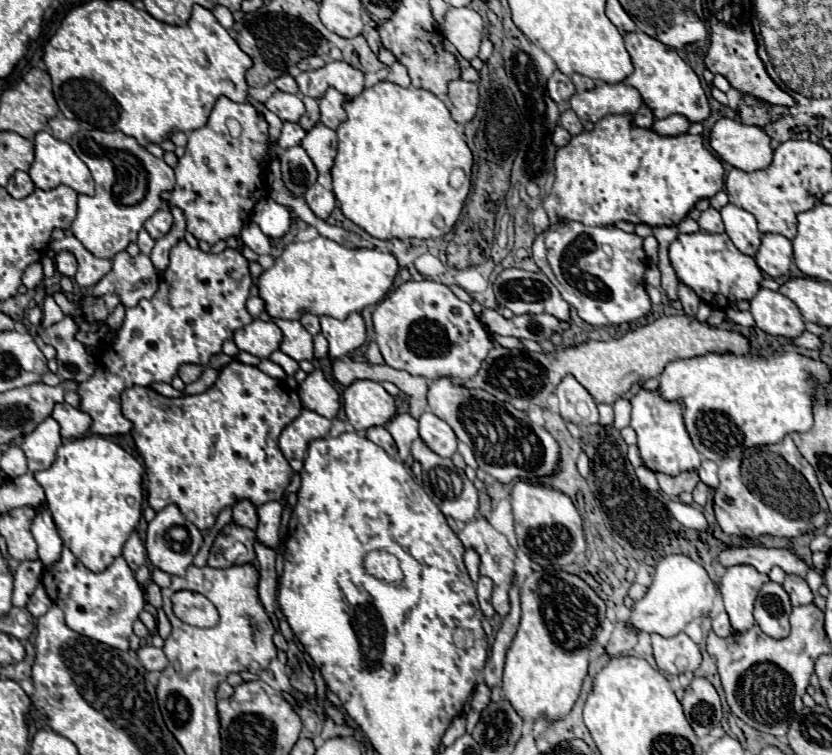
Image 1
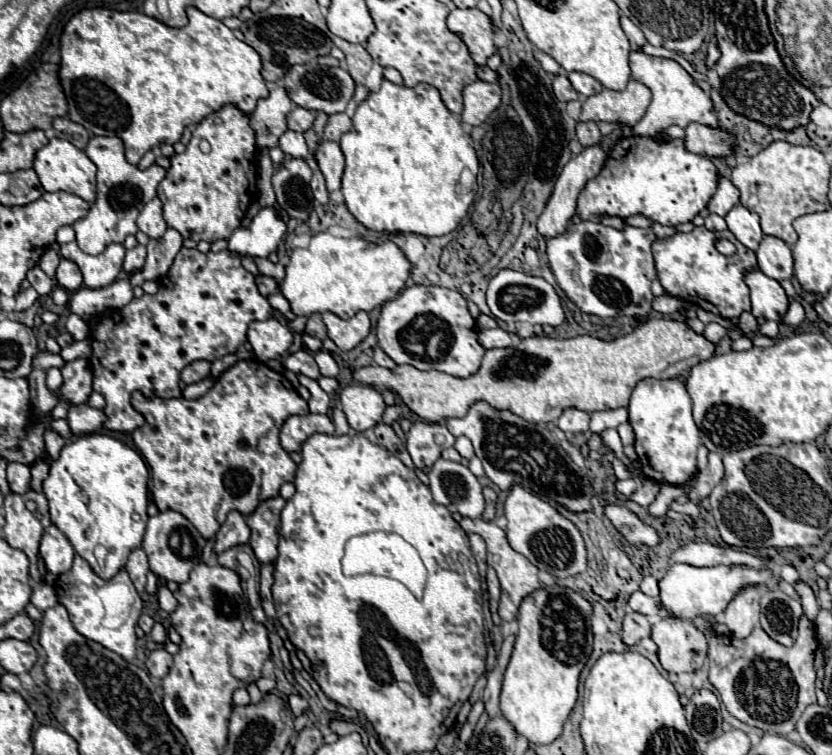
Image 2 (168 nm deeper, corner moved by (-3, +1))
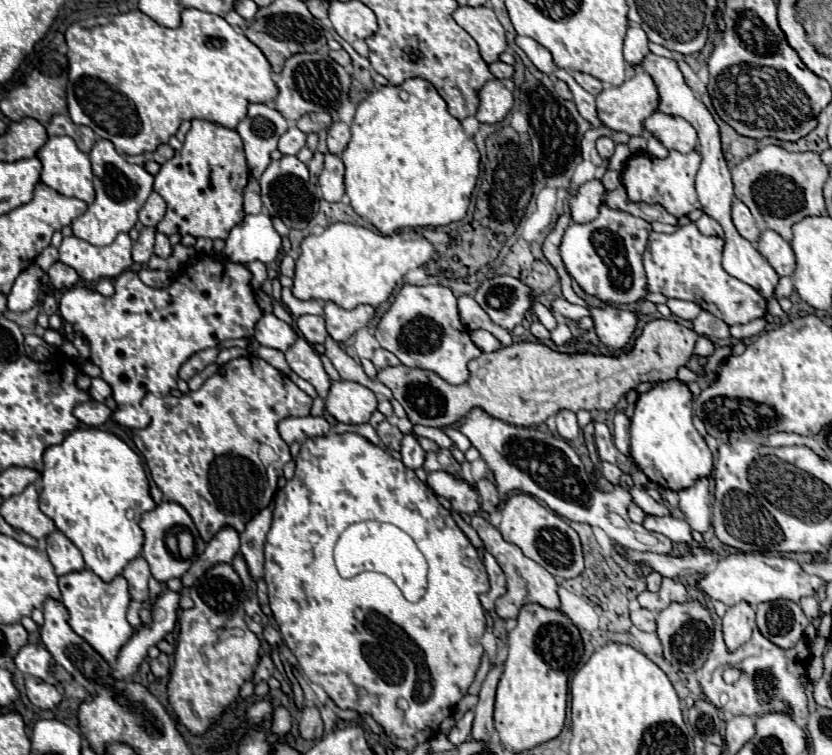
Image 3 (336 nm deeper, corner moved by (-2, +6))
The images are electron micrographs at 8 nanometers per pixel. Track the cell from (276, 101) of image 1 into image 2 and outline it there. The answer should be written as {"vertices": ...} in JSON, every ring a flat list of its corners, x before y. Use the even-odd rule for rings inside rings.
{"vertices":[[295,107,289,115,287,115,287,123,289,123,289,129,291,131,299,131,299,133,305,133,307,129,311,129,315,121,315,115,307,109,301,109,301,107]]}

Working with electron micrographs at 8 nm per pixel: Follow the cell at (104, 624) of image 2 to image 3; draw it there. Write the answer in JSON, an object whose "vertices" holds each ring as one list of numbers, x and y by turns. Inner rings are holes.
{"vertices":[[82,568,70,574,60,576,60,592,62,602,70,612,70,626,78,636,82,636,96,652,100,652,110,664,118,660,122,646,134,634,134,628,126,620,126,612,130,606,128,582,124,576,116,576,112,582,104,582,90,568]]}

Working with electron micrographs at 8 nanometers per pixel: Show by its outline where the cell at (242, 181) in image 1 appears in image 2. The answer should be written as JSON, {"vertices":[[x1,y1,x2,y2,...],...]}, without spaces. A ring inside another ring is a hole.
{"vertices":[[225,105,221,111,205,117,193,129,187,151,171,157,171,167,157,187,167,225,193,241,203,239,213,243,217,239,229,239,241,225,245,209,257,199,255,157,255,133,247,115,233,105],[201,139,209,139,209,153,199,149]]}

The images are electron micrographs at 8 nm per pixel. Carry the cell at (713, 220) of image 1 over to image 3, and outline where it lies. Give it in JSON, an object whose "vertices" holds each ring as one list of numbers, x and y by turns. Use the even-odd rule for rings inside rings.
{"vertices":[[704,214,700,220,696,220,696,226,706,236,724,236,722,226,712,216,708,216,708,214]]}

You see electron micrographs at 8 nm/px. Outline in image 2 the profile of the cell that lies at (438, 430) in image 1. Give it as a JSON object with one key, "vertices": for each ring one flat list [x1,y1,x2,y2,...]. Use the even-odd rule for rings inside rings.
{"vertices":[[417,421,407,433,407,451,417,469,433,467,441,451,455,445,455,437,441,423]]}

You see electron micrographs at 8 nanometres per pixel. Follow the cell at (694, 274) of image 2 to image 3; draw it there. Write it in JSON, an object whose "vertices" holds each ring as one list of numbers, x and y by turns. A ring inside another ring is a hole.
{"vertices":[[692,222,680,226,672,234,652,232,644,252,648,290,662,292,666,298,692,300,724,320,728,326,746,324,754,318,762,318,766,314,766,300,758,296,752,286,726,274,726,270,722,268,722,250,724,238,704,236]]}

